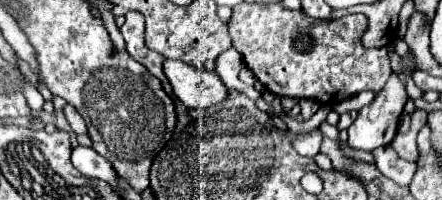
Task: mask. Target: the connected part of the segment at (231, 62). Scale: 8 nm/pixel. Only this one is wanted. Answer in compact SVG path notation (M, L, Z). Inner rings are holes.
M228 48L226 52L222 52L222 56L218 56L216 60L216 74L224 80L224 84L228 88L236 88L240 92L246 92L246 96L250 96L252 100L258 100L262 94L254 90L254 86L246 86L244 82L240 82L238 72L242 70L244 62L242 62L242 54L236 48Z

